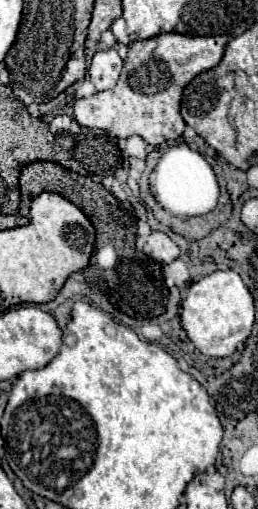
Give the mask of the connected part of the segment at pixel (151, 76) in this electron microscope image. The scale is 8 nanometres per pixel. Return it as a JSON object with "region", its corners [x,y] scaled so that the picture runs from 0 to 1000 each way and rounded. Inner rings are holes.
{"region":[[[667,63],[504,86],[457,165],[349,193],[295,196],[287,236],[333,251],[411,255],[450,271],[543,267],[589,287],[698,271],[721,251],[698,228],[705,177],[752,149],[860,118],[876,83],[884,71],[705,71]]]}

